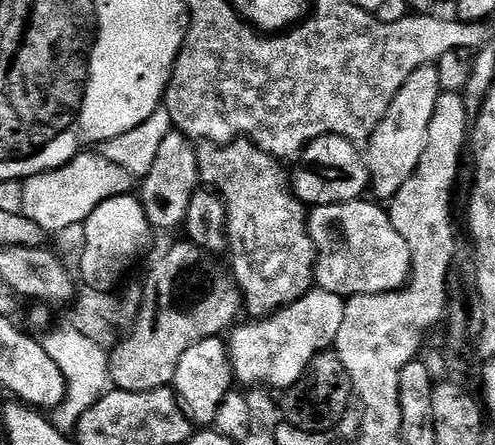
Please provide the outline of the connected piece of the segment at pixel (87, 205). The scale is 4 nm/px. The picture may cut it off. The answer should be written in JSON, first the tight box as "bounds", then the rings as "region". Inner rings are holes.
{"bounds":[23,151,133,234],"region":[[[84,151],[69,164],[48,173],[38,173],[23,181],[23,216],[33,219],[48,234],[82,226],[95,208],[114,197],[132,192],[133,178],[115,163],[109,163],[98,152]]]}

